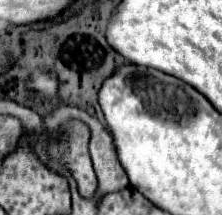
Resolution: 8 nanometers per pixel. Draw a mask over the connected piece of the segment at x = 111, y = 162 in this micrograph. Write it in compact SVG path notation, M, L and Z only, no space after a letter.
M60 107L58 111L60 119L80 119L90 129L90 157L94 163L96 179L98 183L106 185L106 193L120 191L128 185L126 173L122 171L122 165L118 163L118 155L114 151L114 141L110 133L102 127L102 123L94 117L90 117L86 111L80 111L76 107Z

